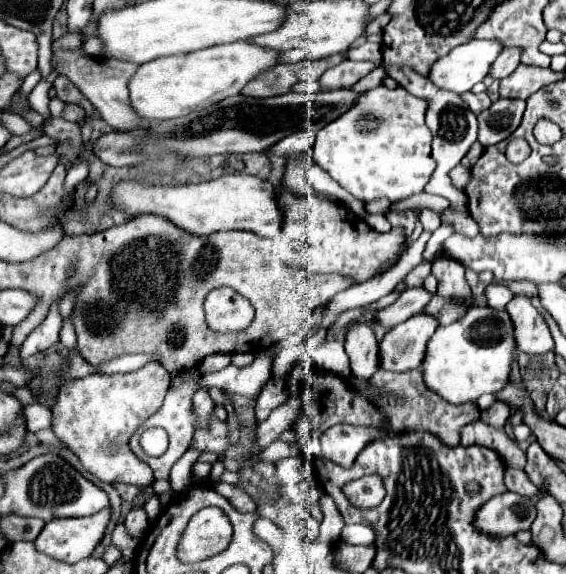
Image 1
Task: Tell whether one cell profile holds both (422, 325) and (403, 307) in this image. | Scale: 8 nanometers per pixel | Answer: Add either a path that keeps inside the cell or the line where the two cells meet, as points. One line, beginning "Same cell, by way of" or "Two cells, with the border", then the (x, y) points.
Two cells, with the border (389, 329), (421, 313)

